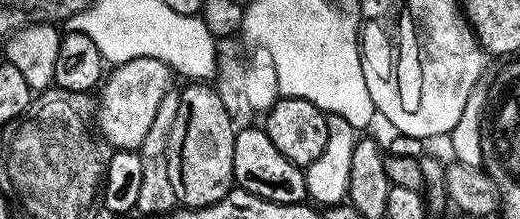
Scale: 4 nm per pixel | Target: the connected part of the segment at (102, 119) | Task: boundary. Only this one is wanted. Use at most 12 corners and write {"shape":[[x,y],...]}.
{"shape":[[134,59],[102,86],[98,132],[115,151],[151,137],[172,69]]}

